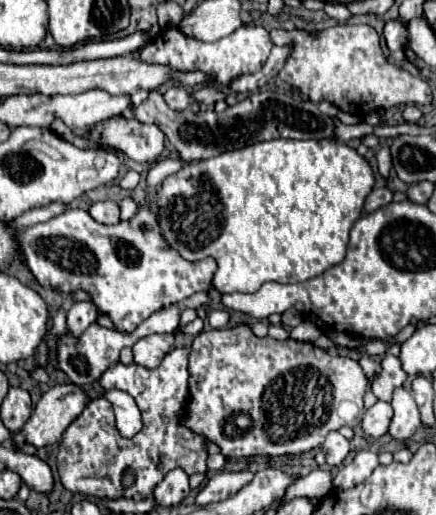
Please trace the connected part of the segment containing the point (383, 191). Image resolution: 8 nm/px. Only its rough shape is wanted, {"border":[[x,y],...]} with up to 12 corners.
{"border":[[387,187],[373,189],[365,201],[365,213],[391,203]]}

